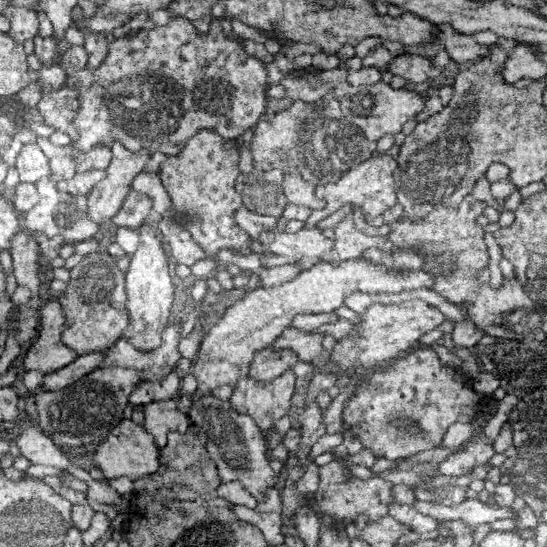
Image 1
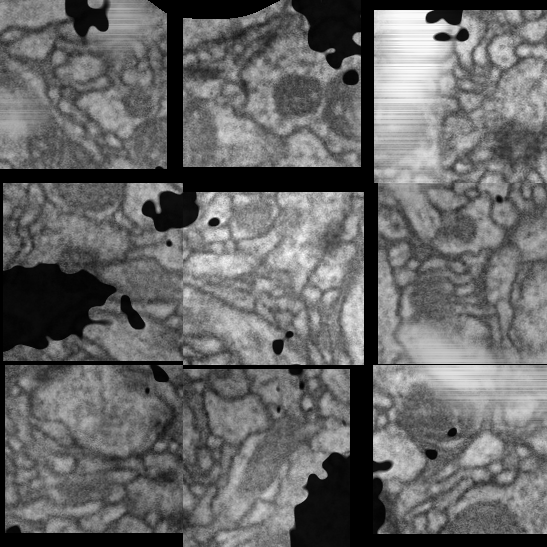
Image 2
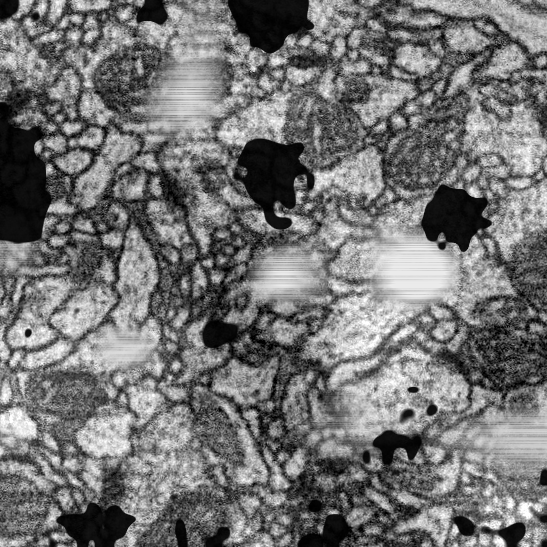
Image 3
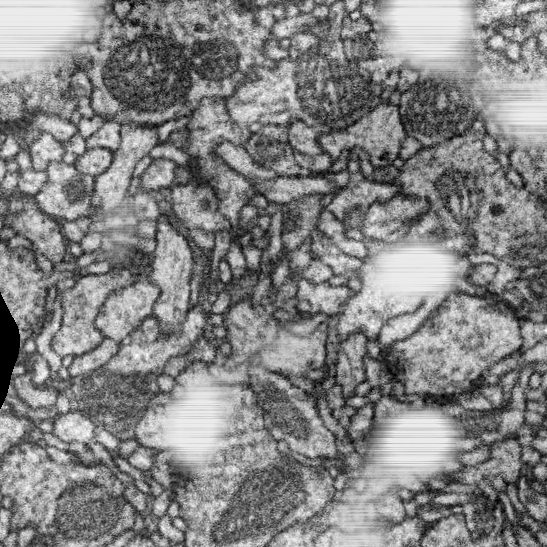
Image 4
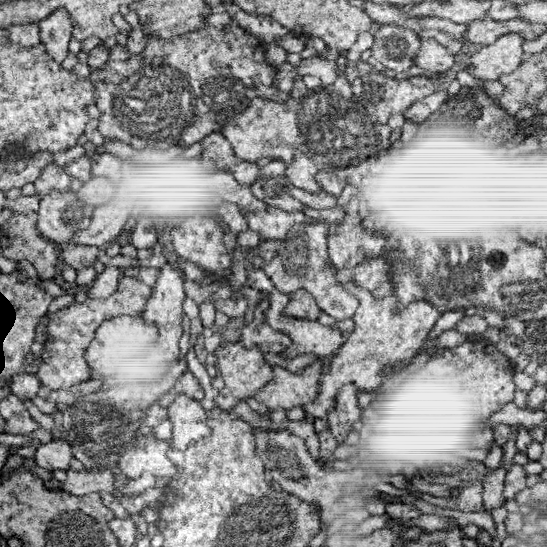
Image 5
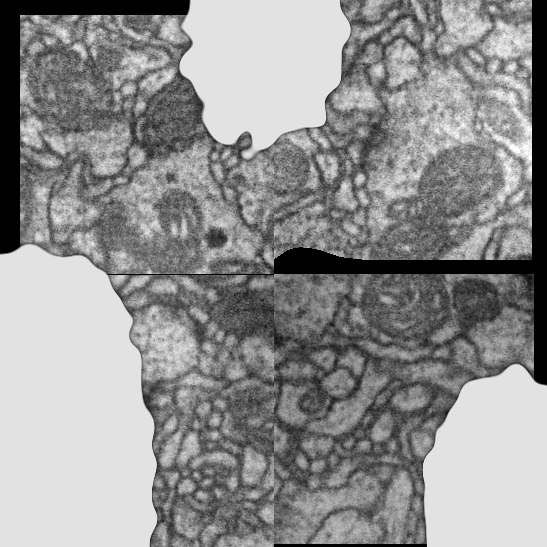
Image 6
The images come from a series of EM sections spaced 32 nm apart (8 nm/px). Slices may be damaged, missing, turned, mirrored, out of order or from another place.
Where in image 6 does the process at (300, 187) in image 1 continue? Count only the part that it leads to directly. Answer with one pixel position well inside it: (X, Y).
(27, 129)

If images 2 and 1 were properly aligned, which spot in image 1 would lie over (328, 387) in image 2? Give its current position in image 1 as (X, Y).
(169, 367)

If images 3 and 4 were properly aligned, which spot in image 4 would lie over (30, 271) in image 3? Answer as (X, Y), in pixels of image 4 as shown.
(67, 275)

